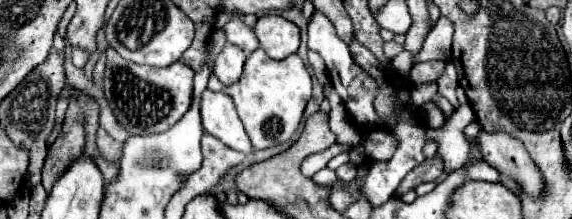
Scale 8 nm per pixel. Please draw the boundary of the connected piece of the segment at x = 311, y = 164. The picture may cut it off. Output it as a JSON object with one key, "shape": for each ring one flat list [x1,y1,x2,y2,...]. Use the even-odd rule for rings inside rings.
{"shape":[[333,144,329,150,325,150,325,152,321,152,321,154,311,154,311,156,307,156,305,162,301,164,301,168,305,170,305,176,313,176,313,174,319,172,321,168,325,168,327,162,329,162,333,156,341,154,341,152,345,152,345,146]]}

